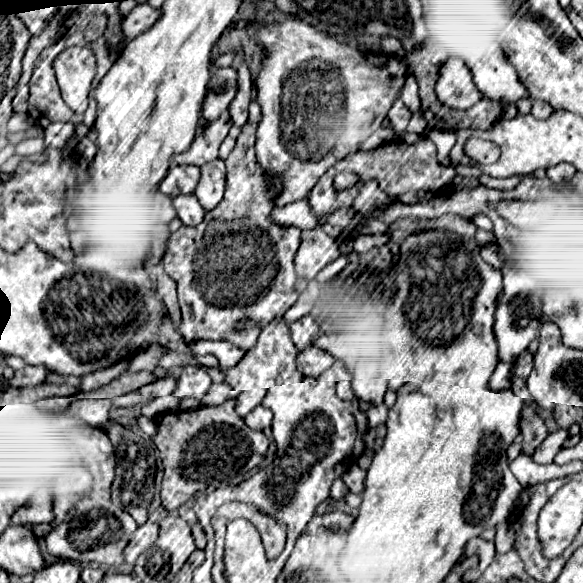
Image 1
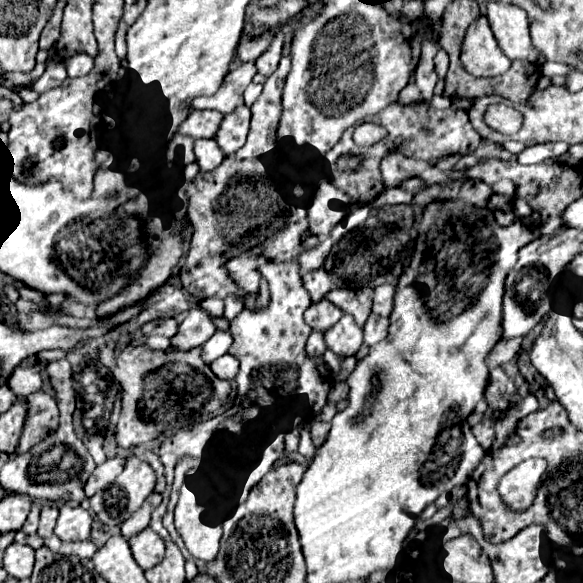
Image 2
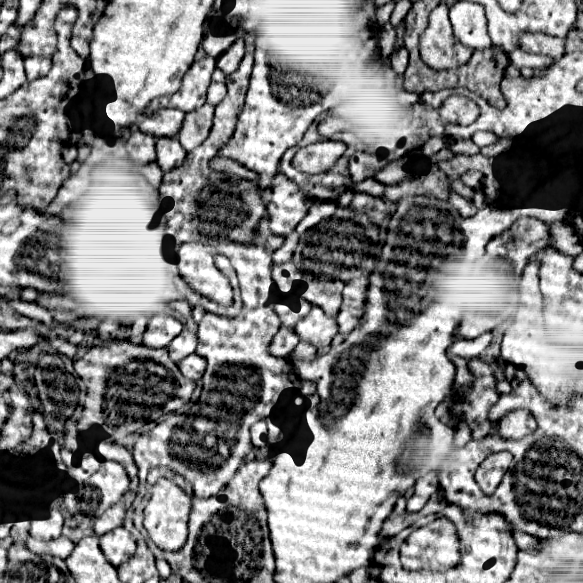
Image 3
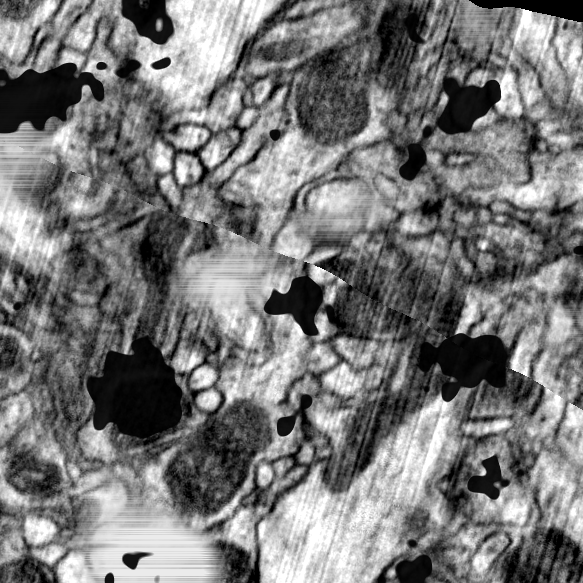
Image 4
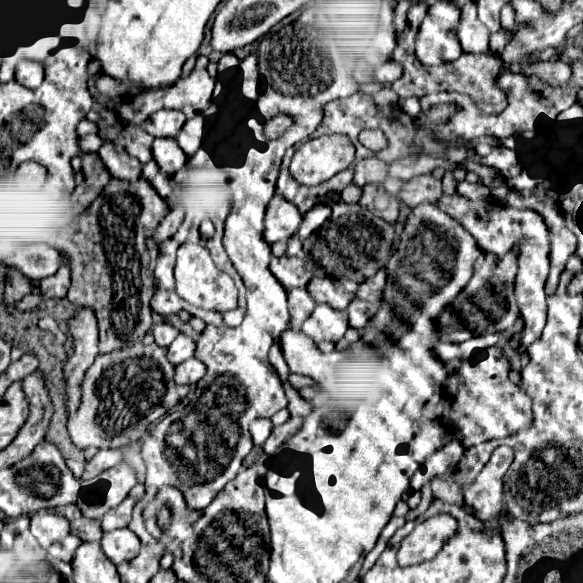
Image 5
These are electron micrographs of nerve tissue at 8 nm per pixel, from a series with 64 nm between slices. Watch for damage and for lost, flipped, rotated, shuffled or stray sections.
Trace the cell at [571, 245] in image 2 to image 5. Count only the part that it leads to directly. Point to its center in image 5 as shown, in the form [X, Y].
[487, 307]

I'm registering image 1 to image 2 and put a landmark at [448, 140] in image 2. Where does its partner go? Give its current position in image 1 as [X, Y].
[426, 176]

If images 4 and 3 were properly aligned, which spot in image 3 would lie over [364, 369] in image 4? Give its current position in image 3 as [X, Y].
[339, 311]

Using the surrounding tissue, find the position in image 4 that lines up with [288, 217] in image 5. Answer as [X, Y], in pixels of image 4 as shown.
[294, 251]

